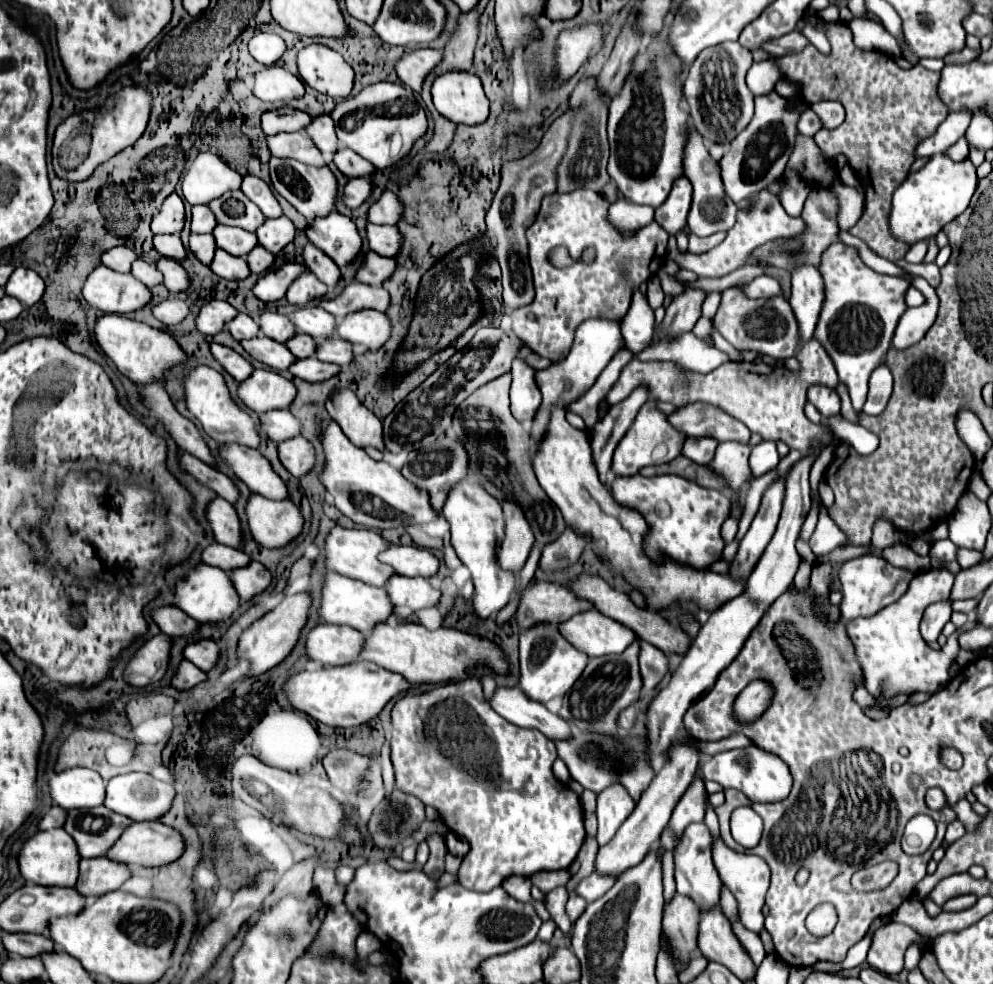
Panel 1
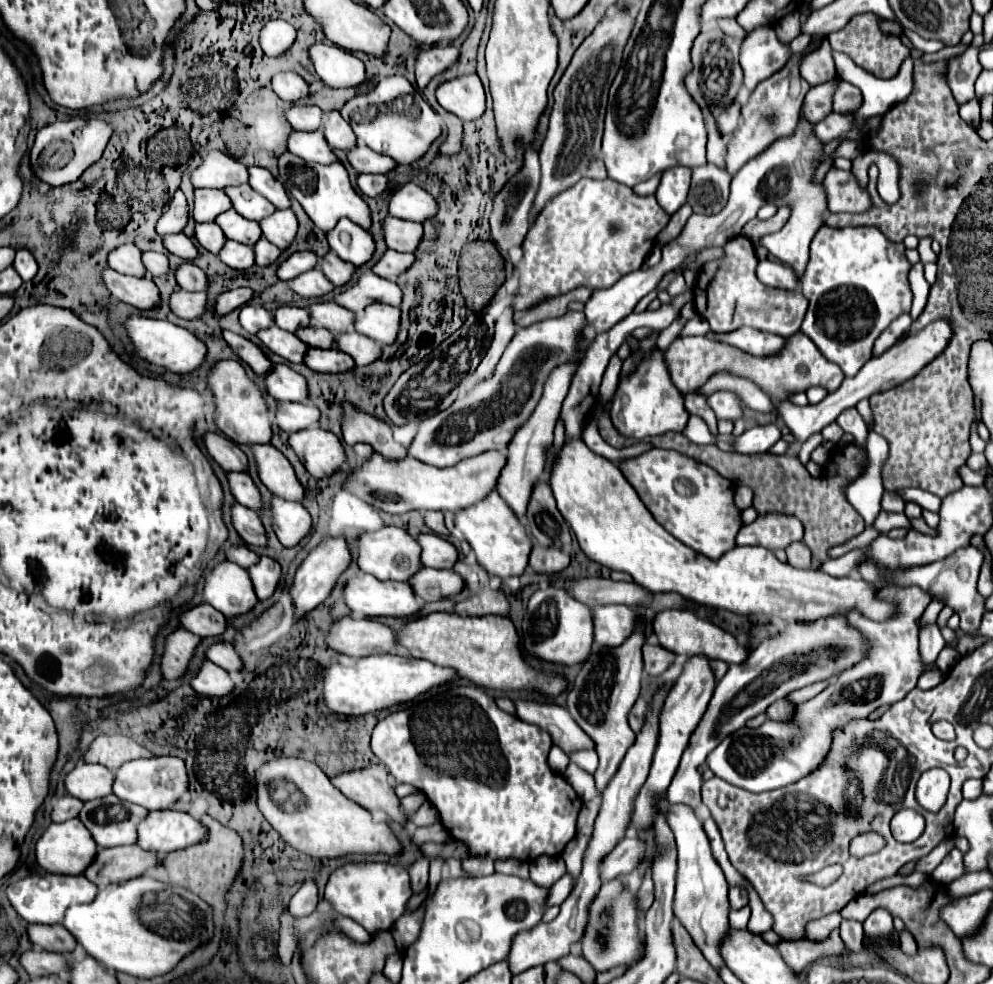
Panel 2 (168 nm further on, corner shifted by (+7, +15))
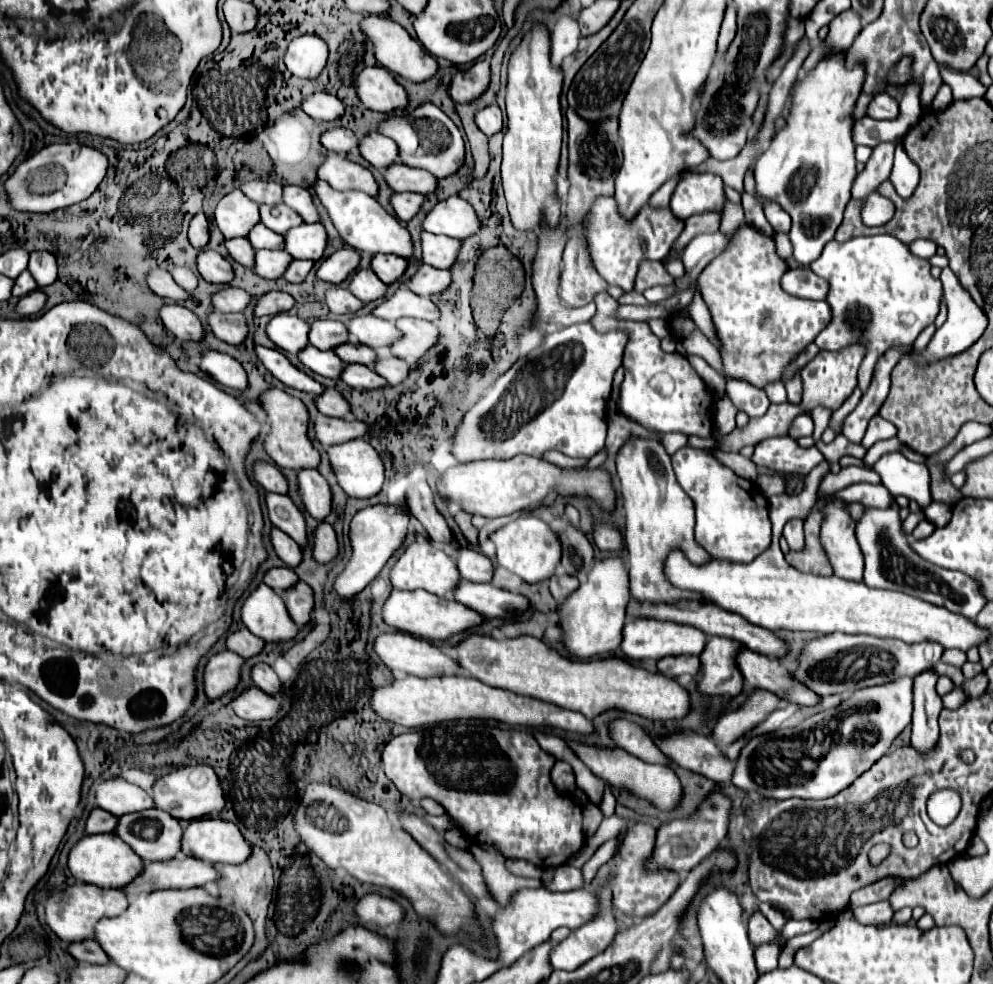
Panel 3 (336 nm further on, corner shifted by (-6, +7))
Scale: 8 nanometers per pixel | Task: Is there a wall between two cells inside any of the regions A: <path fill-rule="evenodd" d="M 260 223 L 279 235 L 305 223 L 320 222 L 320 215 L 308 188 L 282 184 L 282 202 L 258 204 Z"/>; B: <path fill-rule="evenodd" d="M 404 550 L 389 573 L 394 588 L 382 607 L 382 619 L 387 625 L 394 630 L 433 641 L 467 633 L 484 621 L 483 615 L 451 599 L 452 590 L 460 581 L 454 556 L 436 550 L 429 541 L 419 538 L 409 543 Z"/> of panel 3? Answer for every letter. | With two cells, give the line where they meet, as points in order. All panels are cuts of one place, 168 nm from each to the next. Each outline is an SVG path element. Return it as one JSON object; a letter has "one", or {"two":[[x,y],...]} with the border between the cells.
{"A":{"two":[[282,202],[292,208],[304,221]]},"B":{"two":[[394,588],[421,588],[433,594],[450,598]]}}

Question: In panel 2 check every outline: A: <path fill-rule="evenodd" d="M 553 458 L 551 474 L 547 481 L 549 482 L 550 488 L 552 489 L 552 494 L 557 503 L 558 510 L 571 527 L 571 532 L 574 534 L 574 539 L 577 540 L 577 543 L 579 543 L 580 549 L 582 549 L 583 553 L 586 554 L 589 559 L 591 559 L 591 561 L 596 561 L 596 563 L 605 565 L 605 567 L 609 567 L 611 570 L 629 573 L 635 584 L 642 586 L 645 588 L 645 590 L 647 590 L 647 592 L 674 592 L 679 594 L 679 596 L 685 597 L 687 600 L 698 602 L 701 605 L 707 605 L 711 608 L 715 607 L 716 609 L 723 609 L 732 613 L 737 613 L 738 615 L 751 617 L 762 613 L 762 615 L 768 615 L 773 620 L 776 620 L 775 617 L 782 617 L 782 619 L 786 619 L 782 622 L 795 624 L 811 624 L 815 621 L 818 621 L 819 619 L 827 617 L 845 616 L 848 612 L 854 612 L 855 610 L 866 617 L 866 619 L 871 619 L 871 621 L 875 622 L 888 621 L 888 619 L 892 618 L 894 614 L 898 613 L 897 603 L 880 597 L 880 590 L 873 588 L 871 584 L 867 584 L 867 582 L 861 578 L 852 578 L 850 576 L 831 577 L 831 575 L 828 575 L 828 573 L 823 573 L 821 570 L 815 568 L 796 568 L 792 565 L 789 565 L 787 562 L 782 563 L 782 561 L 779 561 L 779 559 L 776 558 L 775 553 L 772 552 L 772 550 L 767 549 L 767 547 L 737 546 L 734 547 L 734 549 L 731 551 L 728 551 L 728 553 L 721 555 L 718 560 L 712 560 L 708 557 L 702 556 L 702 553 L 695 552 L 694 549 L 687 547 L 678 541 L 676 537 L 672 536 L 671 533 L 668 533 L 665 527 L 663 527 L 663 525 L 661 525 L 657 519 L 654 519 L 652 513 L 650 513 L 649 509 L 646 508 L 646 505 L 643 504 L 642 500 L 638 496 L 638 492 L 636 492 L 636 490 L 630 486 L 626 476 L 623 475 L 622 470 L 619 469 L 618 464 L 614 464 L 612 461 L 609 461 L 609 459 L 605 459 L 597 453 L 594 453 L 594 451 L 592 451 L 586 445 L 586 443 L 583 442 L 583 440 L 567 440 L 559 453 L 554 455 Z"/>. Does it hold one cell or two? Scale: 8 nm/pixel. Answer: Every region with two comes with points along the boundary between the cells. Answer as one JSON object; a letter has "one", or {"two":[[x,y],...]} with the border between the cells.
{"A":"one"}

